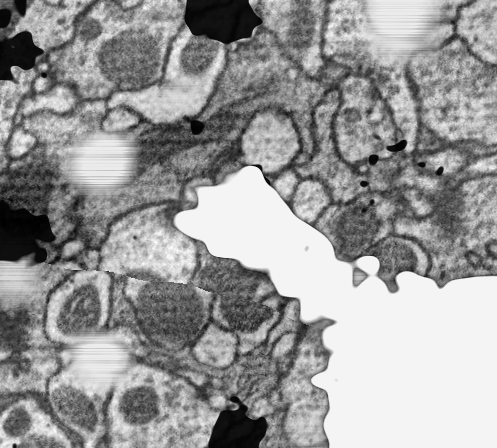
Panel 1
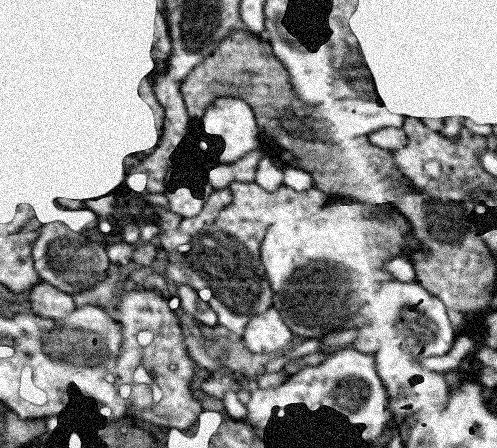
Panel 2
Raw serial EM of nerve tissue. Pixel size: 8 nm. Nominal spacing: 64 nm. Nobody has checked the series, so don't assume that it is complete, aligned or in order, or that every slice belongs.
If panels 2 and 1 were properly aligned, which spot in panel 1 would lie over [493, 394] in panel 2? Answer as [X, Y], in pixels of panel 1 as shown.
[1, 386]

